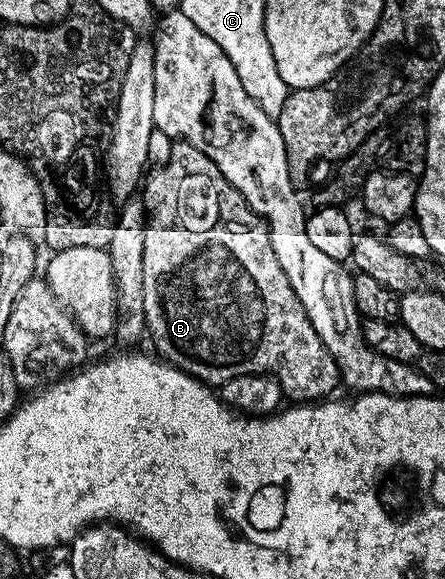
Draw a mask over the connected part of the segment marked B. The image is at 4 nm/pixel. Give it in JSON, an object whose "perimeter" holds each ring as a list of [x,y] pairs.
{"perimeter":[[[178,140],[173,146],[167,163],[156,166],[144,178],[143,200],[147,220],[145,222],[145,238],[143,239],[143,311],[145,312],[145,328],[153,333],[153,345],[158,354],[169,364],[181,369],[184,373],[190,373],[210,387],[219,387],[227,383],[227,379],[236,377],[248,377],[250,375],[272,375],[281,384],[282,394],[290,397],[293,403],[320,403],[332,398],[336,389],[339,389],[341,372],[331,359],[327,347],[315,335],[315,327],[311,327],[311,319],[303,311],[287,275],[283,275],[283,267],[279,267],[279,259],[275,259],[275,251],[269,242],[269,227],[261,220],[252,207],[243,199],[243,195],[234,185],[215,167],[215,163],[199,147],[191,147],[191,143]]]}

